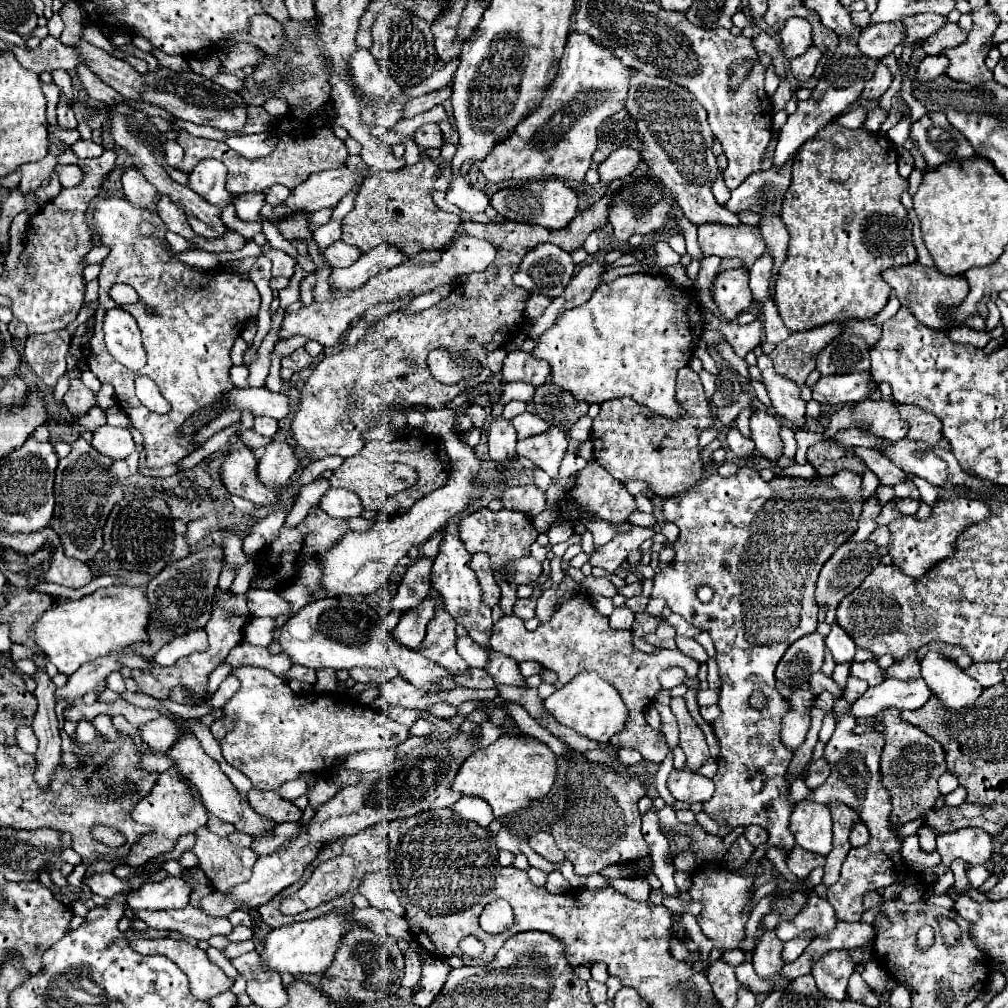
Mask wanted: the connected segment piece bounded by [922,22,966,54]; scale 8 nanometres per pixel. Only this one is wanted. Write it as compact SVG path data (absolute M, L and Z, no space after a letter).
M946 22L946 26L942 26L942 30L938 30L938 34L924 38L922 50L926 54L942 54L942 50L960 46L962 42L966 42L966 34L958 28L958 24Z

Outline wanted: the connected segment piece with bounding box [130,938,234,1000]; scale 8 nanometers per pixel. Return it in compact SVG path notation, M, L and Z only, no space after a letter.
M136 938L130 946L140 954L166 956L176 966L180 966L182 972L190 978L192 994L200 1000L210 1000L212 996L230 990L234 984L234 978L228 978L222 972L222 968L218 968L214 962L210 962L204 950L200 950L198 946L190 946L186 940Z

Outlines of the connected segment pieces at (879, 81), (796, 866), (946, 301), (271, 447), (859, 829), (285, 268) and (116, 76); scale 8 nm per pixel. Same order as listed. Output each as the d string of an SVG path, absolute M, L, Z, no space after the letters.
M880 62L880 64L878 64L878 70L876 70L876 74L874 74L874 78L866 82L866 88L864 88L864 92L862 92L862 98L864 98L864 100L880 100L882 94L890 88L890 82L892 82L892 76L890 76L888 68Z
M796 846L788 858L788 868L792 874L796 874L798 878L806 878L808 872L812 872L816 866L822 866L824 864L824 856L818 856L818 854L812 854L812 852L806 852L804 848Z
M918 262L910 264L910 266L902 266L902 268L884 270L882 278L892 286L892 290L896 294L896 298L902 302L902 306L906 306L918 322L932 326L934 330L952 328L952 326L946 326L946 322L942 322L942 310L960 306L970 290L964 276L946 276L946 274L938 272L936 268L924 268Z
M272 440L266 446L264 456L260 458L258 474L260 480L272 488L272 486L286 486L290 476L296 472L300 460L294 454L294 448L286 444L284 440Z
M858 822L858 824L854 826L854 830L850 830L850 844L852 844L852 846L864 846L868 838L870 838L870 836L868 836L868 830L866 830L866 826L864 826L862 822Z
M270 248L270 250L266 252L266 256L268 256L268 258L270 258L270 262L272 262L272 276L292 278L296 262L294 262L294 260L292 260L292 258L290 258L286 252Z
M82 38L78 44L74 44L74 50L78 50L78 58L82 58L82 64L88 66L104 84L112 86L122 96L140 102L142 78L128 66L128 62L110 56L106 50L96 48Z

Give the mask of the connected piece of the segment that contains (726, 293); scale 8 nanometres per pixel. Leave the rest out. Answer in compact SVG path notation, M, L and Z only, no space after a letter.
M742 268L742 270L728 270L718 274L714 280L712 298L728 320L734 320L738 314L746 312L748 306L752 304L748 270Z

